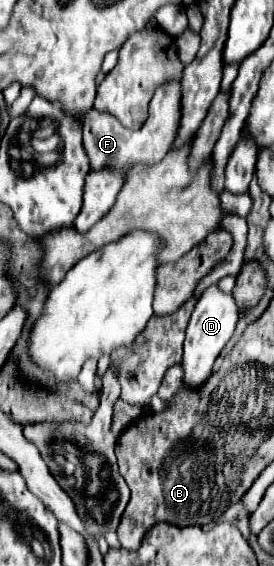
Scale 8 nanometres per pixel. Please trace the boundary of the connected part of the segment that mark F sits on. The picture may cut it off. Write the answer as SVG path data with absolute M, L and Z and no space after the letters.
M180 80L172 84L164 84L154 92L154 98L150 100L150 116L144 122L140 130L128 130L124 128L116 116L110 112L100 112L96 108L90 108L88 112L66 112L68 116L80 120L82 124L82 146L86 150L86 156L90 160L90 170L104 170L104 168L120 168L130 170L138 164L152 166L158 164L166 152L170 150L170 144L174 140L178 120L180 120Z

